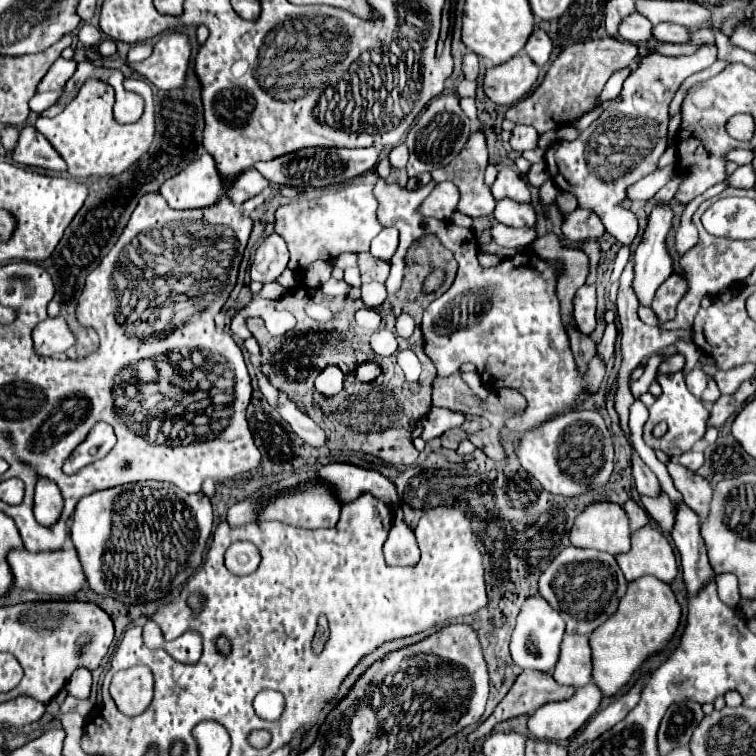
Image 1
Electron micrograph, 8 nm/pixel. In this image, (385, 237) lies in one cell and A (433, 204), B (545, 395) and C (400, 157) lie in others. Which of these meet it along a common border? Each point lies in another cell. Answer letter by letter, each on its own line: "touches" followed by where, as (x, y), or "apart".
A: apart
B: touches (398, 239)
C: apart

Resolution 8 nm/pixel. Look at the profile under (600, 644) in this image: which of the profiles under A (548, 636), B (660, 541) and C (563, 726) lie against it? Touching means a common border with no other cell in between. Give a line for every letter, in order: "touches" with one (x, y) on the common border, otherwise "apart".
A: apart
B: touches (651, 575)
C: touches (598, 688)

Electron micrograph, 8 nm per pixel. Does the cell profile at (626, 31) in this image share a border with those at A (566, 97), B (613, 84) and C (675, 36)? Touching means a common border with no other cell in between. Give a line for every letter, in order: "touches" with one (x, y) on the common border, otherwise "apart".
A: touches (629, 42)
B: apart
C: touches (652, 32)

